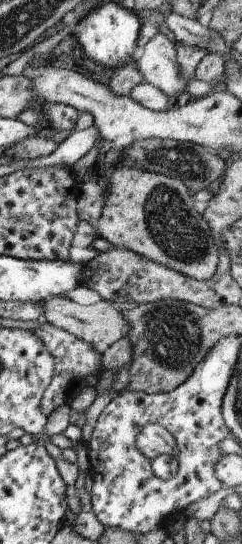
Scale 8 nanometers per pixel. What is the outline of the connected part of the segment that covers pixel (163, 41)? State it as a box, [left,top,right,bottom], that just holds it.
[135,32,189,102]

